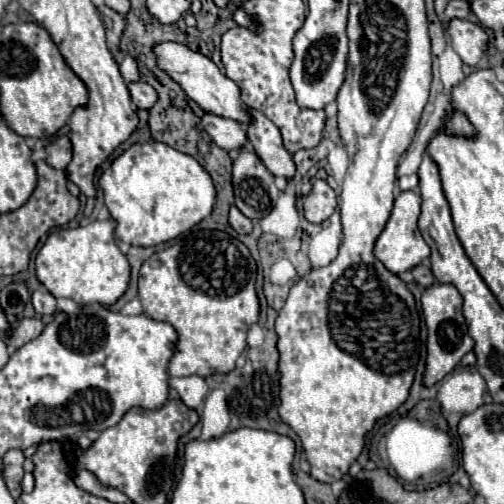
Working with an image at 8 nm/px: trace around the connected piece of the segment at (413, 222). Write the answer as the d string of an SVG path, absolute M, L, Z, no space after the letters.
M401 191L395 199L395 207L391 211L391 217L383 229L383 233L379 235L377 243L375 243L375 257L395 275L401 275L403 271L419 265L421 261L425 261L431 253L429 245L425 243L425 239L421 237L419 229L417 229L417 219L419 219L419 205L421 205L421 195L417 191Z

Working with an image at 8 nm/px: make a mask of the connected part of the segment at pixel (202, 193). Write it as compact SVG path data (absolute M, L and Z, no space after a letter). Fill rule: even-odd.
M135 143L123 155L119 155L109 169L103 171L99 185L105 195L105 205L111 217L117 221L115 235L129 245L139 245L139 247L155 247L189 231L193 225L209 217L217 199L217 189L205 167L199 165L193 157L165 143Z

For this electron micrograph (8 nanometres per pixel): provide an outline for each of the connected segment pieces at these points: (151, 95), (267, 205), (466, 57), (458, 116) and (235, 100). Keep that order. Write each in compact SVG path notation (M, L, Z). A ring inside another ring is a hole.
M137 81L137 83L129 83L127 87L129 87L129 93L131 93L131 101L139 109L151 109L157 103L157 91L151 85Z
M249 145L243 147L233 161L233 189L235 207L251 221L265 217L281 195L273 175L265 169Z
M453 19L447 29L447 39L461 61L469 67L477 67L487 57L489 35L477 23Z
M451 111L449 115L445 115L439 123L437 133L445 133L445 135L459 135L459 137L475 137L477 131L473 129L471 121L461 113L461 111Z
M171 41L157 45L155 47L155 53L157 53L159 67L163 71L167 71L183 87L183 91L187 93L187 97L193 99L203 111L213 113L213 115L219 115L219 117L233 119L233 121L237 121L241 125L249 125L249 121L253 121L253 117L249 113L249 107L241 101L239 87L229 77L225 77L211 59L207 59L201 53L191 51L185 45L171 43Z

